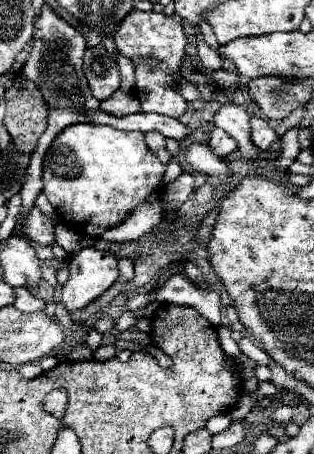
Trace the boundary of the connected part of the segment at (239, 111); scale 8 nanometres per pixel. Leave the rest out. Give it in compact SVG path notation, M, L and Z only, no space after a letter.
M235 104L221 106L221 110L215 114L215 124L223 128L227 134L231 134L231 138L237 142L237 148L245 158L255 160L259 156L259 148L251 140L249 114L245 112L243 106Z

